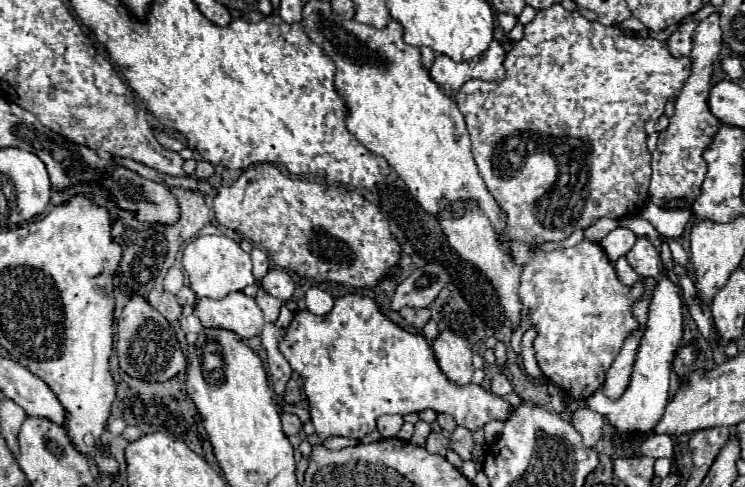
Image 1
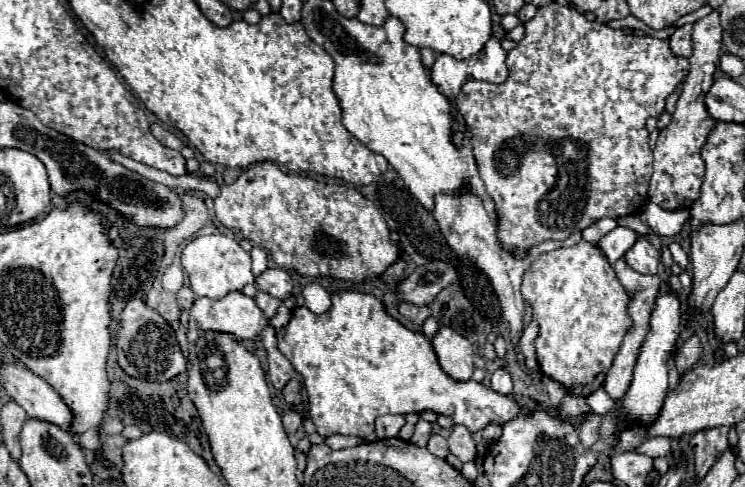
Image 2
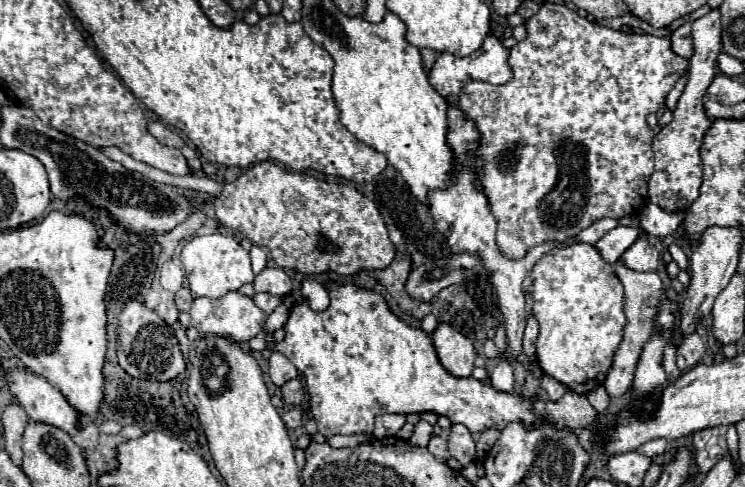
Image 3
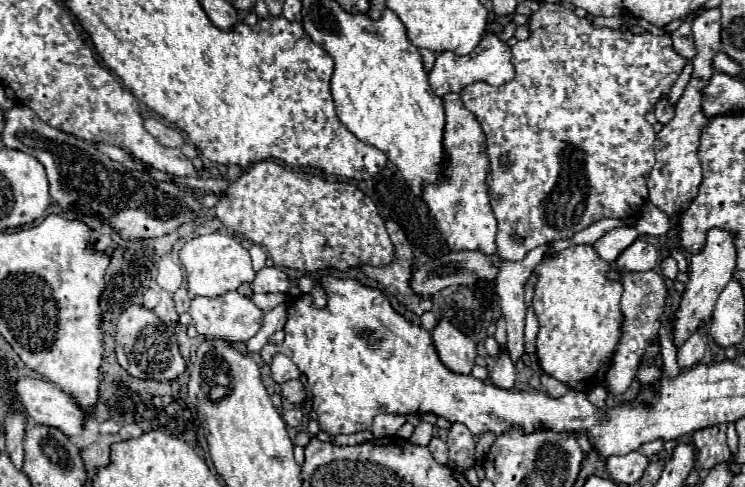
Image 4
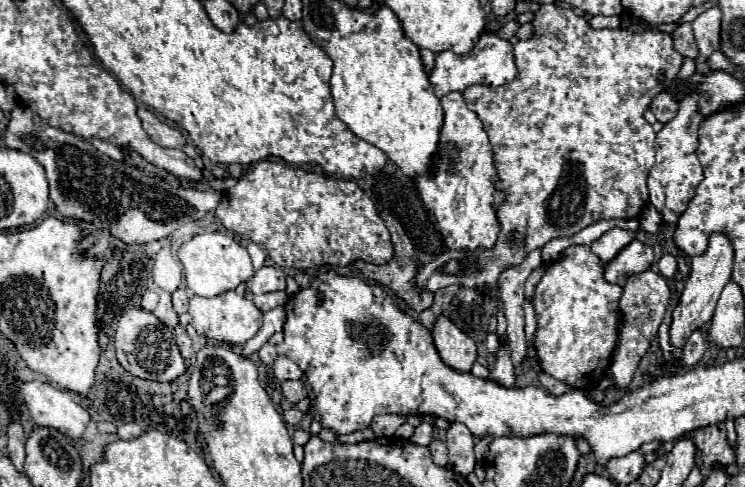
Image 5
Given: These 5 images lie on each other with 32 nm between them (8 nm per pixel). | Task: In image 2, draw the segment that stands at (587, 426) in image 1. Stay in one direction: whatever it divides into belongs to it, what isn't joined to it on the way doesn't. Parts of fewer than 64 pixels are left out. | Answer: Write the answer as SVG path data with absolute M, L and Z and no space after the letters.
M598 414L588 416L588 418L576 428L576 432L578 432L580 442L584 444L584 448L592 448L592 444L598 440L598 434L600 434L600 416L598 416Z

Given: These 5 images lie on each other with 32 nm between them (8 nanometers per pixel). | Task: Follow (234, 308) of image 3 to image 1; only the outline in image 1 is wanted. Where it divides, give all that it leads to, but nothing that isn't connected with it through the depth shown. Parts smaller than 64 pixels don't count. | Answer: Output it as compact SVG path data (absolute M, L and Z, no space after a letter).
M232 292L220 300L200 298L194 306L194 314L204 328L230 330L242 340L258 336L264 326L262 310L256 300L244 292Z

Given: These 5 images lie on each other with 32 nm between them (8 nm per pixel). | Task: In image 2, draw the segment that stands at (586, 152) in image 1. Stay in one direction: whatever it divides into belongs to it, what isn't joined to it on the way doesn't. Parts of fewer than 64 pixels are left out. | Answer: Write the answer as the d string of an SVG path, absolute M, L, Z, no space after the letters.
M556 2L540 8L532 20L526 24L526 36L508 52L508 68L510 78L504 84L488 84L482 80L470 80L462 86L460 94L456 96L456 108L464 116L466 124L472 128L472 150L478 164L480 178L486 186L486 192L494 200L494 210L498 216L498 242L504 250L512 256L518 256L518 250L528 250L544 240L566 240L574 232L582 232L596 220L608 218L622 218L628 214L638 214L648 200L648 182L652 176L652 150L648 146L650 132L646 130L646 118L658 118L664 112L664 100L668 94L686 78L688 74L688 58L674 56L668 40L658 40L654 36L634 36L622 30L614 30L600 22L588 22L578 10L560 6Z

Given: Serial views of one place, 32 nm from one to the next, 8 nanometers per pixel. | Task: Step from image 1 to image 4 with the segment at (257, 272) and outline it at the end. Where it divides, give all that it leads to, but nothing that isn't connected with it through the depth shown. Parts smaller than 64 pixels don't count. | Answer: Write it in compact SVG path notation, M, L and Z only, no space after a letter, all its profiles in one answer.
M252 244L252 246L248 248L248 252L250 252L250 256L252 256L252 266L254 266L254 270L264 268L264 264L266 264L266 252L264 252L264 248L258 246L258 244Z

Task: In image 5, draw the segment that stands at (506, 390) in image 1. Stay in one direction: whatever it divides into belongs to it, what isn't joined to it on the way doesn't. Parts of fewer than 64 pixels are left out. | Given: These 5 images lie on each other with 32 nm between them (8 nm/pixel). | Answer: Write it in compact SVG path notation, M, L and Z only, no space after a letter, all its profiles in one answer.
M506 340L500 344L496 356L498 358L496 358L496 364L492 370L492 378L504 386L514 386L514 366L510 362L510 348L508 348Z

